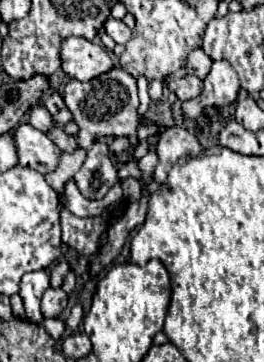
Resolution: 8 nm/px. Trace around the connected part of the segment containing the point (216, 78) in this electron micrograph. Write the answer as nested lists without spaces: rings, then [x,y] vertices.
[[[214,61],[208,77],[204,79],[204,91],[202,91],[208,105],[214,107],[232,105],[238,97],[238,91],[240,81],[232,65],[228,61]]]

